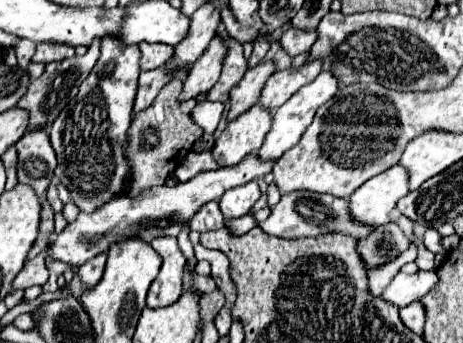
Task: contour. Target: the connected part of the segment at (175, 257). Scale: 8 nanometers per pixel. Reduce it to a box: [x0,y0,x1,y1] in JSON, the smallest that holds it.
[146,238,184,308]

